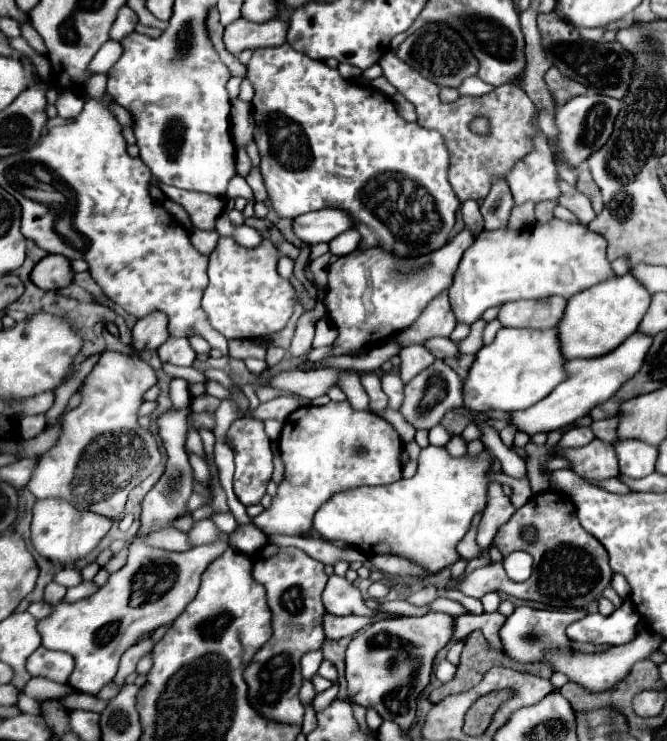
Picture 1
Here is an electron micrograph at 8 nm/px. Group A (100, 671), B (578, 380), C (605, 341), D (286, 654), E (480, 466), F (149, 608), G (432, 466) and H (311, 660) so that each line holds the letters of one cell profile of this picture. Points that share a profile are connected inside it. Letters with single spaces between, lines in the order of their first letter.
A F
B
C
D
E G
H

